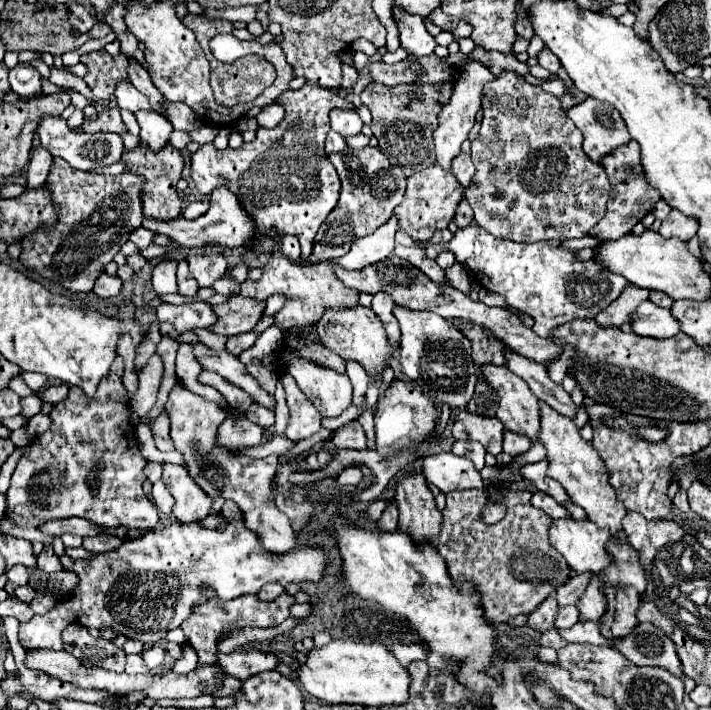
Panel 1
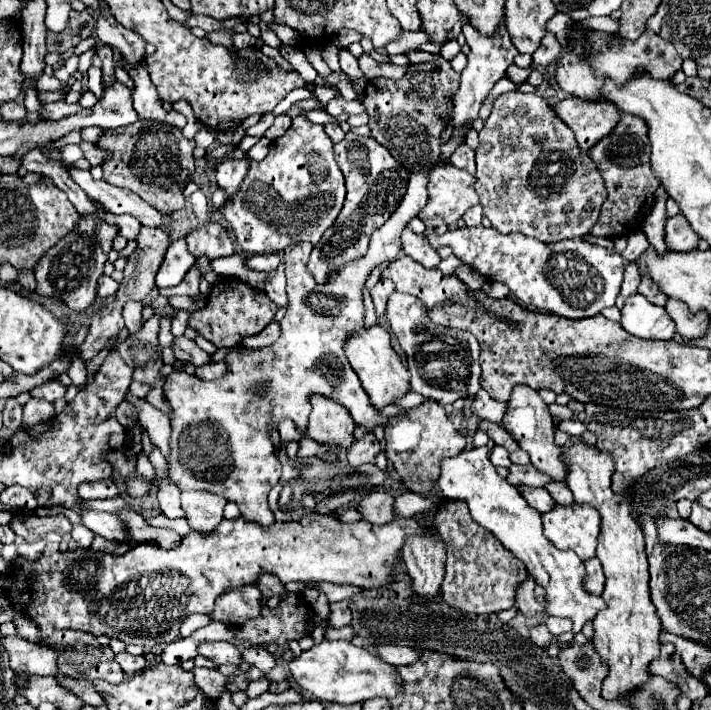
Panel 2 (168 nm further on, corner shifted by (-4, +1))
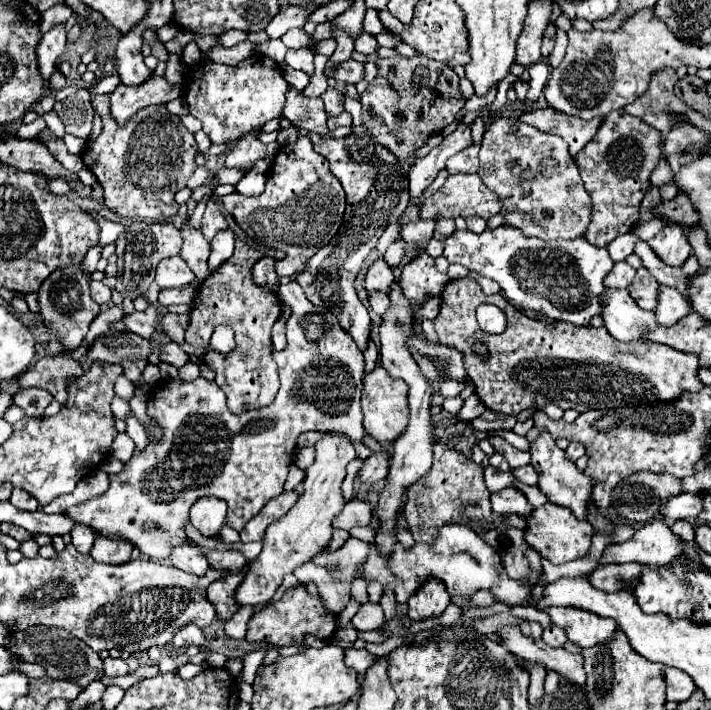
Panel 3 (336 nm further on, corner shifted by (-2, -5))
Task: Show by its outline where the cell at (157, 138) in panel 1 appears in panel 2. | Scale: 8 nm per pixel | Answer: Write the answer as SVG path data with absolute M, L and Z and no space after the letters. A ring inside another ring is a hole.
M125 63L125 69L129 71L129 75L133 77L135 81L135 91L133 91L133 107L135 111L139 113L139 119L145 119L145 121L161 121L161 123L167 123L171 127L177 127L177 129L183 129L185 127L185 117L177 111L171 111L167 113L163 107L161 107L161 97L157 95L151 79L149 79L149 73L145 69L145 63L139 63L135 67L129 67Z

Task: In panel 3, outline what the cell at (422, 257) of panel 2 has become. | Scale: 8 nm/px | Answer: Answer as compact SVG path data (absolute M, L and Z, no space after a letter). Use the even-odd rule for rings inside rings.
M417 219L415 223L409 223L403 227L401 237L407 241L407 257L409 259L413 259L415 255L419 255L425 249L425 245L433 237L433 229L435 229L433 219ZM415 245L421 245L421 249L415 249Z

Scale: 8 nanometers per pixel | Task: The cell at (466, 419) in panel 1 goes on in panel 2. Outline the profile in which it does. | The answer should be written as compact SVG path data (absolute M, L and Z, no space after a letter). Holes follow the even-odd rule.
M481 421L481 423L479 423L479 429L483 429L495 445L505 447L507 451L519 449L519 445L515 445L515 439L513 439L501 425L495 425L495 423L489 423L489 421Z

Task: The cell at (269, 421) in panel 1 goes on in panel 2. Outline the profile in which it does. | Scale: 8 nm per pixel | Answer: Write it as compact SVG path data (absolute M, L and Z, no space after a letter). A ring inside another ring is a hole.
M283 419L279 421L279 433L281 433L281 441L289 441L289 439L295 439L295 441L301 441L301 435L297 433L297 427L291 419Z

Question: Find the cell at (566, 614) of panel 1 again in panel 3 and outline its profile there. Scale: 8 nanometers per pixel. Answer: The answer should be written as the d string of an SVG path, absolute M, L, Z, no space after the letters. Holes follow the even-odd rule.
M551 625L543 631L543 641L551 647L563 647L567 643L567 635L565 635L565 631L561 631L561 627Z

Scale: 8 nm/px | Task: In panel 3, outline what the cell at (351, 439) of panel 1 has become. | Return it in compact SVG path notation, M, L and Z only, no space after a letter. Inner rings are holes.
M377 451L369 459L365 459L363 469L359 473L359 479L363 483L371 485L371 483L377 483L377 481L385 479L387 471L389 471L389 453L387 451Z

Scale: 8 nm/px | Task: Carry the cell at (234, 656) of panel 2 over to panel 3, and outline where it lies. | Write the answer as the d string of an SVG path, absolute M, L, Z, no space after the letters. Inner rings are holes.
M189 625L189 627L183 627L181 631L177 631L177 635L173 635L171 645L173 645L175 649L185 649L185 647L189 647L189 645L199 645L199 647L203 647L203 645L205 645L205 635L203 635L203 631L201 631L199 627Z

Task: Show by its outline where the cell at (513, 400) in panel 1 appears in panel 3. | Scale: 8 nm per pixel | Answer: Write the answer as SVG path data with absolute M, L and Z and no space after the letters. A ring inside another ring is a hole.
M541 433L535 443L531 443L531 465L539 473L539 489L547 495L551 503L567 507L577 515L577 519L587 519L587 507L591 503L593 479L585 473L579 473L575 463L565 459L565 451L555 445L555 439L549 433Z

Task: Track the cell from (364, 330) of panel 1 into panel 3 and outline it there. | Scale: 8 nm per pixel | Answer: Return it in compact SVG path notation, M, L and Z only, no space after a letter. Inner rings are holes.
M381 363L375 365L375 369L363 377L363 397L361 397L361 407L363 407L363 427L369 437L373 437L379 445L391 445L409 425L409 407L405 403L405 383L401 379L389 379L387 371L383 369Z

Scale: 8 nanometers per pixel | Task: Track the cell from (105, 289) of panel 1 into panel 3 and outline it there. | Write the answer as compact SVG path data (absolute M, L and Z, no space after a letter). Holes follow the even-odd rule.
M91 281L89 287L91 287L91 297L93 297L95 303L105 305L105 303L111 301L111 289L109 289L105 283L101 283L101 281Z

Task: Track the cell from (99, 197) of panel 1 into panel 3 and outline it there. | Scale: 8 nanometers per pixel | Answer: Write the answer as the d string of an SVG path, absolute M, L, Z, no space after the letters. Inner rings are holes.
M67 265L57 269L55 273L51 273L41 289L39 289L39 307L41 307L41 317L43 323L55 333L55 337L59 339L59 343L63 345L65 351L73 351L75 347L79 347L89 331L91 321L99 315L99 305L93 303L91 295L89 295L89 275L81 271L81 265Z

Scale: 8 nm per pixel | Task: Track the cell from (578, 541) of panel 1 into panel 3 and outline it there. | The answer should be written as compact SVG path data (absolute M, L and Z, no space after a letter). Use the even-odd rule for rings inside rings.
M545 503L537 509L531 511L531 515L525 519L525 541L529 543L531 549L541 553L541 557L549 559L551 563L567 563L579 557L585 557L585 553L591 547L591 537L593 537L593 527L589 521L579 521L569 509L557 507L553 503Z

